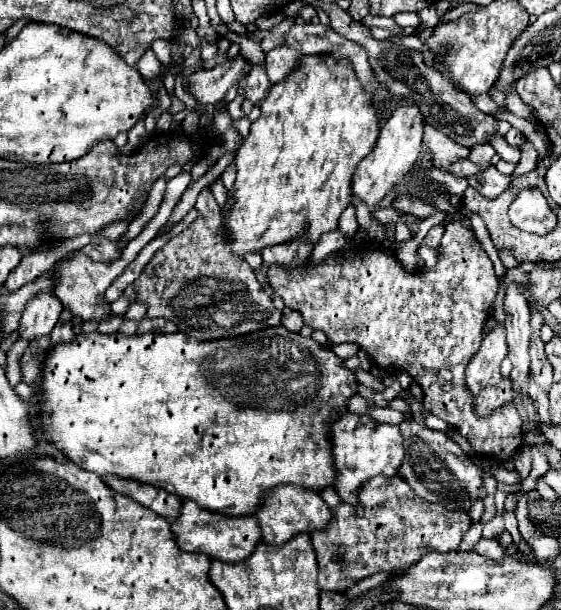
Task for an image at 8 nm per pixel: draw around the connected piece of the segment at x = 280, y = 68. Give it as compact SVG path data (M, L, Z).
M277 46L265 54L265 66L267 66L267 76L271 84L281 82L287 74L297 70L301 66L301 56L289 48L289 46Z

